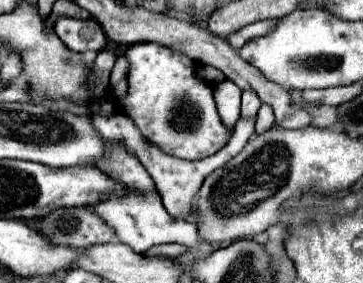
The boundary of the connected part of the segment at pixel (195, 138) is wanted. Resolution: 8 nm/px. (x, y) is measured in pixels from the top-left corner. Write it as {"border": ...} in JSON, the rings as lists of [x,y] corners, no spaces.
{"border":[[[154,42],[134,44],[126,50],[126,56],[130,60],[128,92],[114,104],[132,118],[146,140],[182,160],[202,160],[224,148],[230,130],[218,116],[212,86],[196,74],[194,60]]]}

